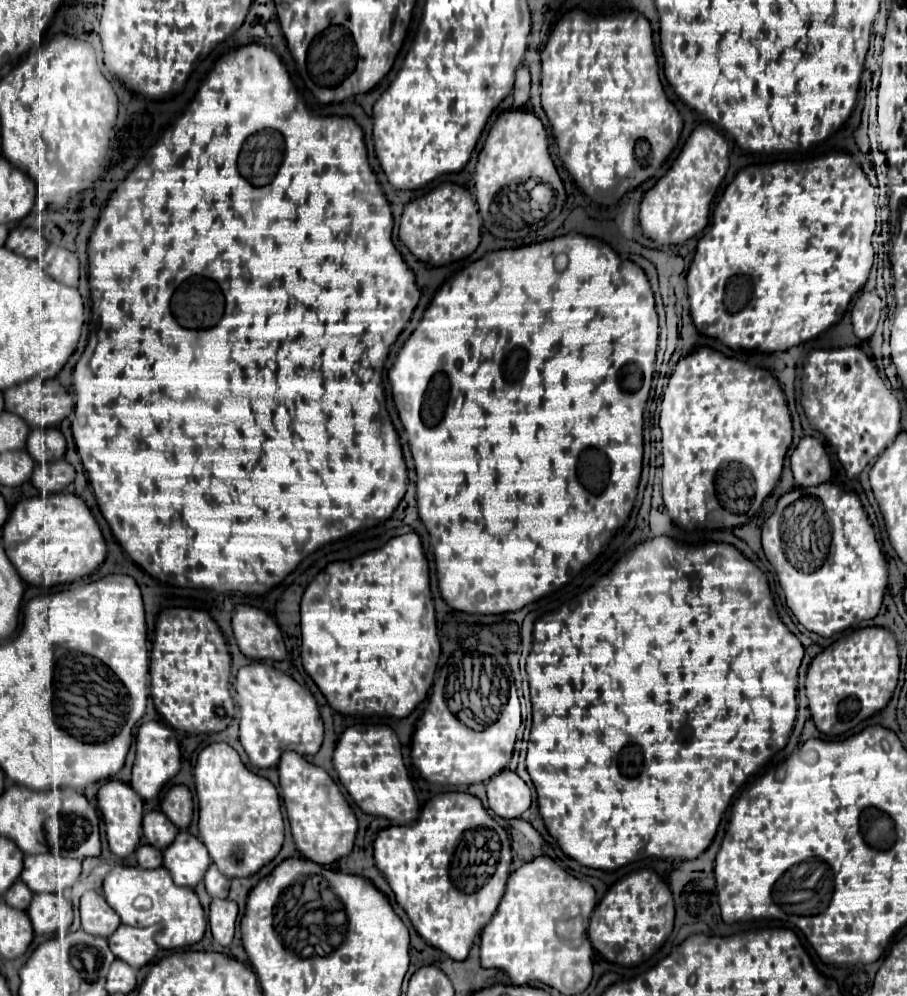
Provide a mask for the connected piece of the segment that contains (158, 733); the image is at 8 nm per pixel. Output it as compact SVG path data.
M162 722L142 724L136 736L136 762L132 768L130 786L138 792L142 800L152 800L168 784L168 780L178 774L178 770L180 770L180 746L174 730Z

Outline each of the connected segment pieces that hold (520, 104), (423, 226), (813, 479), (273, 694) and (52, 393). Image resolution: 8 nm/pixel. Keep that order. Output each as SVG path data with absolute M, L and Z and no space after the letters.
M526 66L516 70L516 84L514 84L514 108L524 108L530 98L530 72Z
M440 184L422 198L406 204L400 222L400 240L430 266L444 266L470 256L480 242L480 214L470 192L458 184Z
M804 436L790 456L792 474L800 488L818 486L830 480L832 468L824 444L814 436Z
M266 662L242 666L234 680L234 702L240 712L240 742L254 766L272 768L286 750L294 750L298 754L316 754L320 750L324 724L318 704L314 696L292 676Z
M28 380L4 392L6 410L26 420L30 428L58 426L74 410L72 396L62 384L52 380Z

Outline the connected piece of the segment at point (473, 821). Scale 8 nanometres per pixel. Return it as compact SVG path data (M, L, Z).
M448 792L434 796L428 806L424 806L422 816L416 822L380 830L374 840L374 860L390 884L396 902L404 908L412 926L426 944L446 952L452 960L466 960L476 936L490 922L504 894L504 886L510 876L512 852L506 830L484 810L476 796Z

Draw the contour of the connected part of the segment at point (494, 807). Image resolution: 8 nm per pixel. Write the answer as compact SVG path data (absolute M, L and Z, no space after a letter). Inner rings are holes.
M502 770L486 784L488 806L500 818L520 818L532 804L528 784L512 770Z

